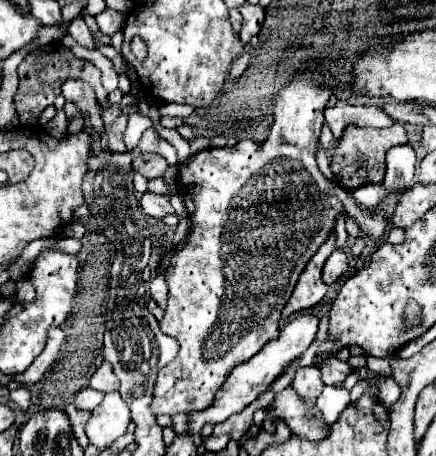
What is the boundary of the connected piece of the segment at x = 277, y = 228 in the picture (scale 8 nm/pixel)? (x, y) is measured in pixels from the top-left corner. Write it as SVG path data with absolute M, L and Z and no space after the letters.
M334 41L326 45L326 49L328 51L324 55L308 59L276 95L274 125L262 145L252 147L250 141L238 141L234 147L208 147L180 165L180 193L184 197L192 229L186 237L186 247L174 257L172 269L166 275L168 307L158 323L162 333L180 343L180 351L178 357L158 373L150 405L154 415L176 415L180 411L190 413L210 407L216 391L228 377L228 371L248 361L260 351L260 347L264 347L264 343L278 335L280 313L308 259L334 229L334 221L340 211L354 217L360 229L374 239L386 231L388 221L384 211L358 207L352 195L328 181L316 165L316 147L324 123L324 109L332 95L330 73L336 69L340 43Z

